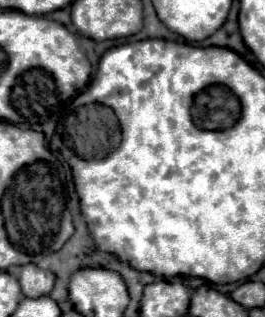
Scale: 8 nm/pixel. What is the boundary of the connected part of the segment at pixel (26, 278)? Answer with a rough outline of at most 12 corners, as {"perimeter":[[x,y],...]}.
{"perimeter":[[35,264],[21,266],[27,298],[49,294],[55,276]]}

